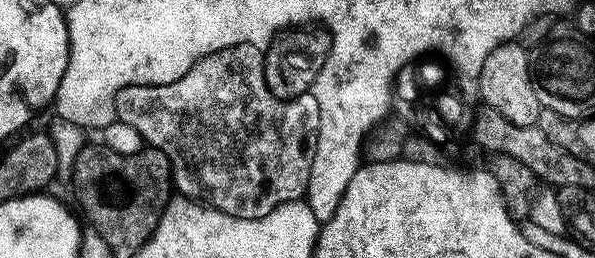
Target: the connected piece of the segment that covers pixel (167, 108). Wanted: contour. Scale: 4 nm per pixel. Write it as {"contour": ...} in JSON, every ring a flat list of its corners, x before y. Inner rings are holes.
{"contour":[[230,45,226,49,218,49,206,57,202,57,182,77,170,84,130,84,117,92,115,96,116,118,126,125,134,125,138,133,142,133,145,144,157,147,166,153,172,162,172,182,181,196,193,201,203,201,215,211,232,215,235,219,257,219,266,217,278,205,294,203,305,198,310,181,310,165,316,148,316,134,322,128,318,101,311,95,300,95,296,99,279,99,270,93,264,76,264,51,254,45]]}

